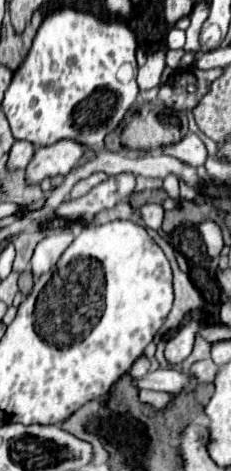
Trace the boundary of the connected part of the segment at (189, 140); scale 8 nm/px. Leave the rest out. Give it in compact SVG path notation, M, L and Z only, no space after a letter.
M187 133L179 143L173 143L173 145L167 145L167 147L161 147L157 151L137 151L137 155L147 155L147 153L159 153L159 155L171 155L171 157L177 157L193 167L197 165L203 165L205 159L207 159L207 151L205 151L205 145L201 143L201 139L195 135L195 133Z

